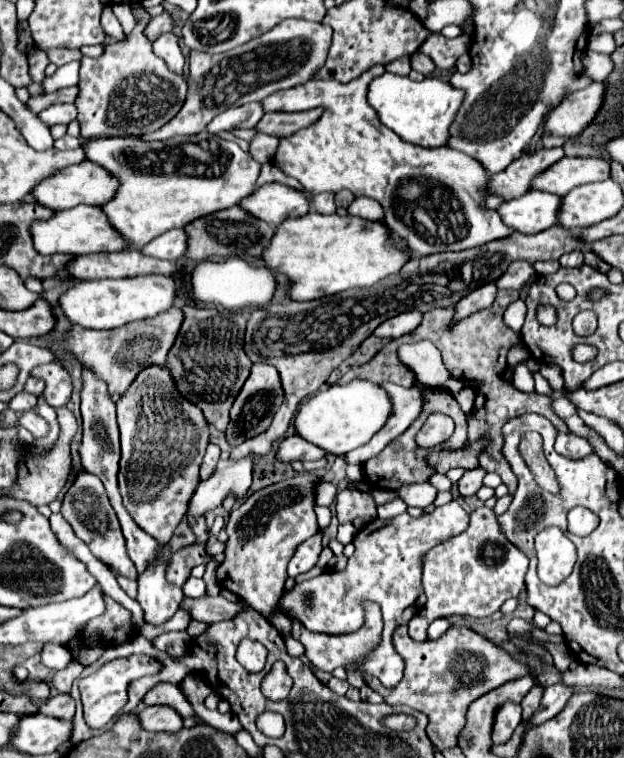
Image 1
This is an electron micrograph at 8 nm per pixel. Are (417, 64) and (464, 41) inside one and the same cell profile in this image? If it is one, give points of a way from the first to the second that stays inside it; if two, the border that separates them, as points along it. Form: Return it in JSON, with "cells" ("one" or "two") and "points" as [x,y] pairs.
{"cells":"two","points":[[419,51],[430,56],[430,58],[434,61],[434,64],[437,66],[438,71]]}

